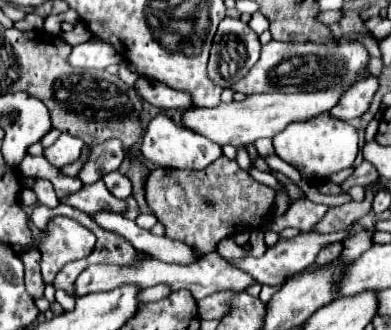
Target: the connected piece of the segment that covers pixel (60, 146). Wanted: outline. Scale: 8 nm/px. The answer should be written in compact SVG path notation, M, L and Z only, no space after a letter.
M61 134L51 148L45 148L45 156L53 166L63 168L65 164L71 164L79 158L81 148L83 148L81 138L71 138L71 134Z

